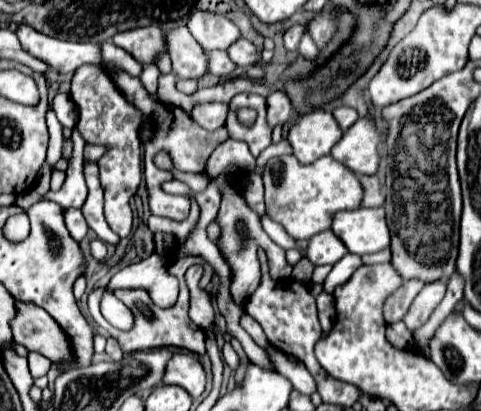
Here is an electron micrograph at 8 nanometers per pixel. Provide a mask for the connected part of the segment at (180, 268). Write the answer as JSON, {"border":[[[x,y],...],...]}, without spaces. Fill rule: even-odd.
{"border":[[[187,255],[187,257],[183,257],[183,259],[169,259],[169,265],[167,265],[167,271],[171,273],[171,275],[175,275],[177,279],[179,279],[179,285],[181,285],[181,293],[179,293],[179,301],[177,301],[177,305],[175,307],[171,307],[171,309],[159,309],[159,307],[155,307],[153,305],[153,301],[151,301],[151,297],[149,297],[149,293],[145,291],[145,289],[119,289],[119,291],[115,291],[115,295],[133,311],[133,315],[135,315],[135,325],[133,325],[133,329],[131,331],[117,331],[117,329],[111,329],[111,325],[107,325],[107,321],[103,319],[103,315],[99,313],[99,301],[101,301],[101,291],[93,291],[91,295],[89,295],[89,313],[91,313],[91,317],[95,319],[95,323],[99,325],[99,327],[103,327],[111,337],[115,337],[117,341],[119,341],[119,345],[121,345],[121,349],[125,351],[125,353],[131,353],[131,351],[141,351],[141,349],[157,349],[157,347],[183,347],[183,349],[189,349],[189,351],[193,351],[193,353],[197,353],[197,355],[203,355],[205,353],[205,333],[189,319],[189,315],[187,315],[187,311],[189,311],[189,289],[187,289],[187,285],[185,285],[185,279],[183,279],[183,275],[185,275],[185,271],[189,269],[189,265],[195,265],[195,263],[203,263],[205,265],[205,275],[203,275],[203,287],[211,281],[211,277],[215,275],[215,269],[203,259],[203,257],[193,257],[193,255]],[[137,301],[141,301],[141,303],[145,303],[147,307],[149,307],[149,311],[151,311],[151,317],[147,317],[145,313],[141,313],[139,309],[137,309]]]}

